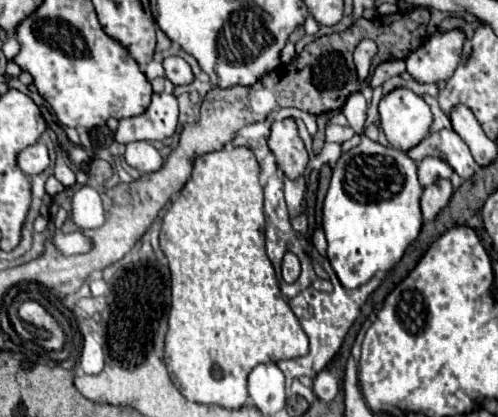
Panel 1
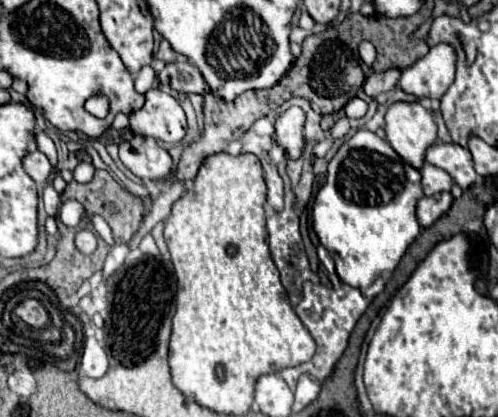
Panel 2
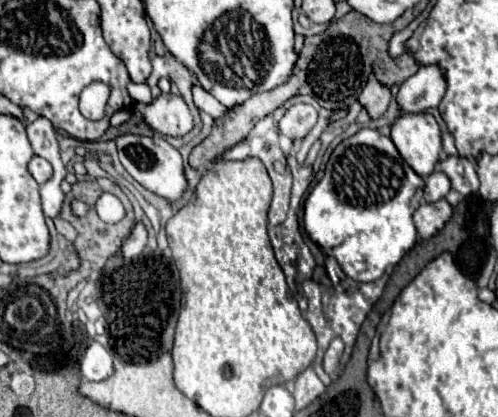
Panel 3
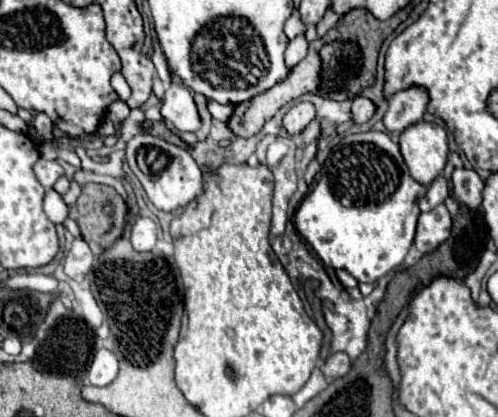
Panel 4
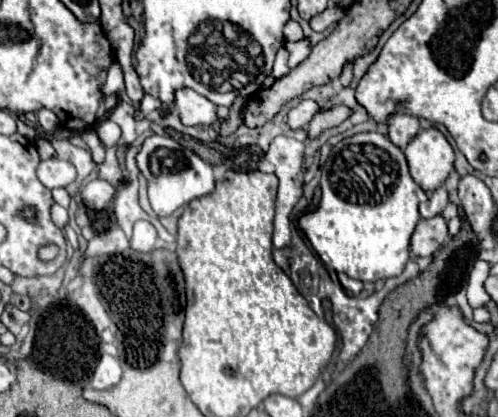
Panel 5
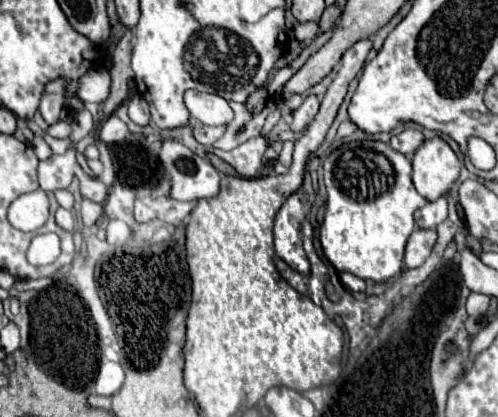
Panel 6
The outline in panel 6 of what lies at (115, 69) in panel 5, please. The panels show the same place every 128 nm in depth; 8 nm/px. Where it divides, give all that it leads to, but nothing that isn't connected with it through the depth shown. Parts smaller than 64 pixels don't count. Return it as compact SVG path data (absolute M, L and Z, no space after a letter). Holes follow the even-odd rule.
M96 68L92 72L88 72L82 80L80 80L80 90L78 96L88 104L88 102L104 102L110 96L110 74L104 68Z

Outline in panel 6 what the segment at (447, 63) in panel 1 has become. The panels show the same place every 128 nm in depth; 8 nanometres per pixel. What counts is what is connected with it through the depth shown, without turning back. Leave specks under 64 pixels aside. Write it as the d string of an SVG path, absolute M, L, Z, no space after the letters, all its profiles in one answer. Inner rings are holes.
M408 128L404 130L402 134L396 134L392 136L390 140L390 146L402 154L414 154L414 150L424 142L424 134L420 130L414 130L414 128Z

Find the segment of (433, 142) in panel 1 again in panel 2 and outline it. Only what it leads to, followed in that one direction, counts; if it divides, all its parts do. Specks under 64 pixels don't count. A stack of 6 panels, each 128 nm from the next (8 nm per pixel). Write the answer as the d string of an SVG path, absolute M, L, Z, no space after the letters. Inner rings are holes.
M436 140L426 150L426 162L436 164L438 168L444 168L452 176L452 180L464 190L478 180L470 150L462 148L460 144Z

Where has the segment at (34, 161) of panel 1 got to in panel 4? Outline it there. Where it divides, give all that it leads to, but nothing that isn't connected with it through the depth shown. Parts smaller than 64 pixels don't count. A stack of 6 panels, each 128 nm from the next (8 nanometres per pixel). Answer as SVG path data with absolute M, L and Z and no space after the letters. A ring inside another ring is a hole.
M40 158L34 164L34 174L36 174L38 182L48 190L64 174L64 170L62 170L62 166L56 160L44 160L44 158Z

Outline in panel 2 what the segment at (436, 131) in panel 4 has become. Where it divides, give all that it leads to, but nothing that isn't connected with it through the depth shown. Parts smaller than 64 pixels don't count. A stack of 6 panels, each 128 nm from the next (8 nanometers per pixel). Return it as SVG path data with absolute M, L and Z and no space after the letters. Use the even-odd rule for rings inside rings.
M394 102L386 112L386 138L402 160L420 170L428 144L436 140L432 112L420 102Z

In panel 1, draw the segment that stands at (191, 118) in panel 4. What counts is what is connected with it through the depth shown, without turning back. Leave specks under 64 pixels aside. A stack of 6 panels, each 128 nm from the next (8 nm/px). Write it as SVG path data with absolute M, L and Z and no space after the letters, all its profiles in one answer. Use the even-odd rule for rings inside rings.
M154 94L150 108L134 118L120 120L114 140L128 144L134 140L164 140L174 134L178 122L178 102L174 94Z

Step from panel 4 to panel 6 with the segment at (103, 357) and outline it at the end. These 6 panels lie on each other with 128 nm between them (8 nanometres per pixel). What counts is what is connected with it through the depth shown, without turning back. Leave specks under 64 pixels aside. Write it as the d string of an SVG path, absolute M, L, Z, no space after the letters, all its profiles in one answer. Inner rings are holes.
M102 362L98 366L98 372L96 372L96 380L94 380L94 390L96 394L102 394L102 396L110 396L112 392L116 392L124 382L124 370L118 362Z

